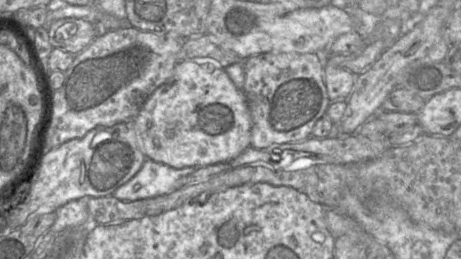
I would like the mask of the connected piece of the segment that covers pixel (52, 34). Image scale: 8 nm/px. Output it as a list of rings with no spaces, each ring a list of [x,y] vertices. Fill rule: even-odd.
[[[64,18],[49,25],[48,35],[53,48],[77,55],[97,37],[98,29],[91,20]]]

